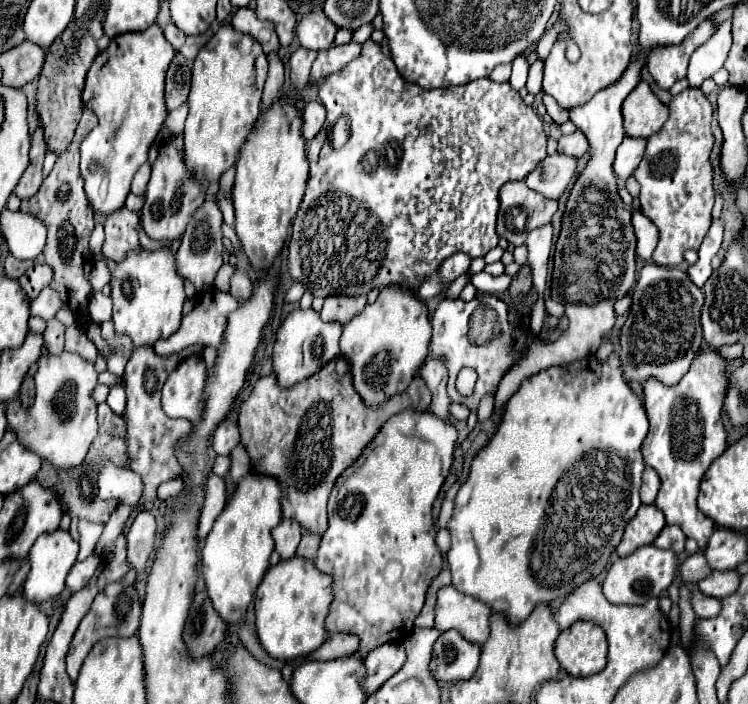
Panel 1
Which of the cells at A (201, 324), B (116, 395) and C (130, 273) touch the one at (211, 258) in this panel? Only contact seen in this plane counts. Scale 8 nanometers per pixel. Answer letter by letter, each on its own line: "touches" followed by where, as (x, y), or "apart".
A: touches (206, 290)
B: apart
C: touches (175, 267)

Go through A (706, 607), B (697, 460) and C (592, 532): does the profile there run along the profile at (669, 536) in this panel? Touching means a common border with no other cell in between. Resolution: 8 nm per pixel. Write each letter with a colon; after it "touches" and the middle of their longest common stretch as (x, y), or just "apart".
A: apart
B: touches (680, 528)
C: apart

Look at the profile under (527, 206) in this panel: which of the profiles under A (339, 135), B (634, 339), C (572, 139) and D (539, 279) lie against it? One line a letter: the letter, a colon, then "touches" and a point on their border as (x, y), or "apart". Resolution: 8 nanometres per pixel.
A: touches (498, 203)
B: apart
C: apart
D: touches (534, 229)

